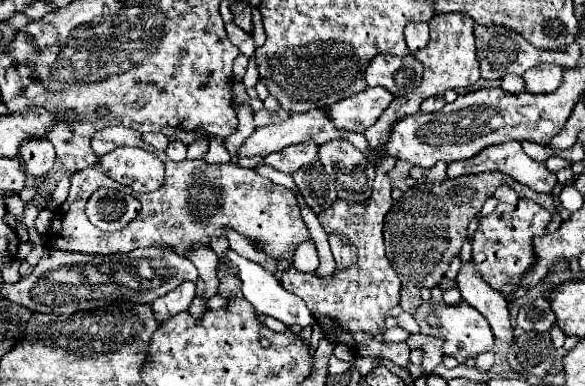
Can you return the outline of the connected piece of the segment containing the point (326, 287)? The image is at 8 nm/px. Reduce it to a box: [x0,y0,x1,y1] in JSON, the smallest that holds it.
[280,158,410,366]

